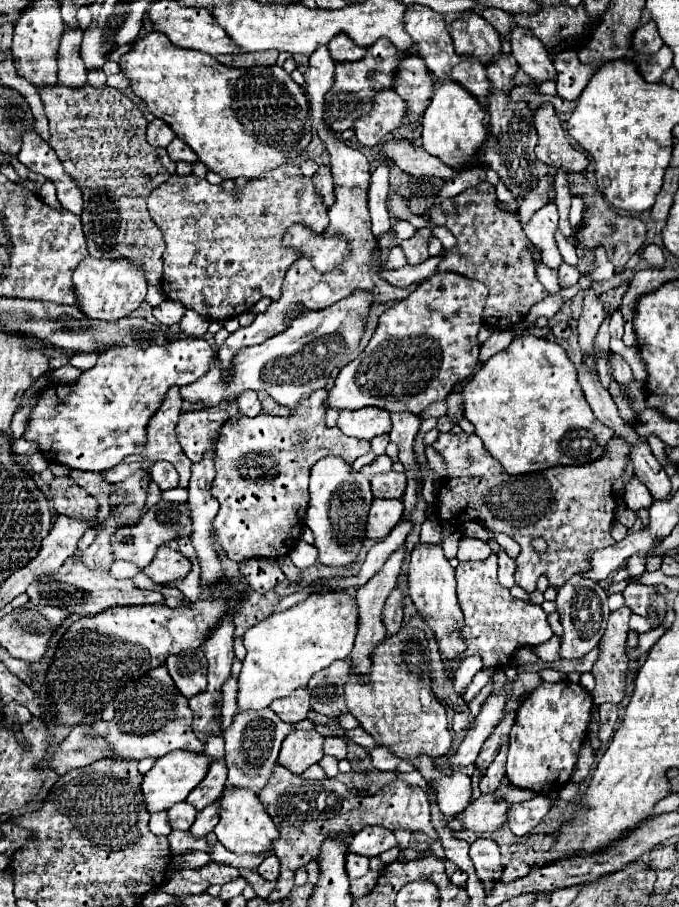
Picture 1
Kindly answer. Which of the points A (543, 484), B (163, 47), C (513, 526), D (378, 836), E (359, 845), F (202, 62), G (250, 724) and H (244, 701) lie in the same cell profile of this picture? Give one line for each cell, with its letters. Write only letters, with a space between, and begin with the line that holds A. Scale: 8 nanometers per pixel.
A C
B F
D E
G
H

